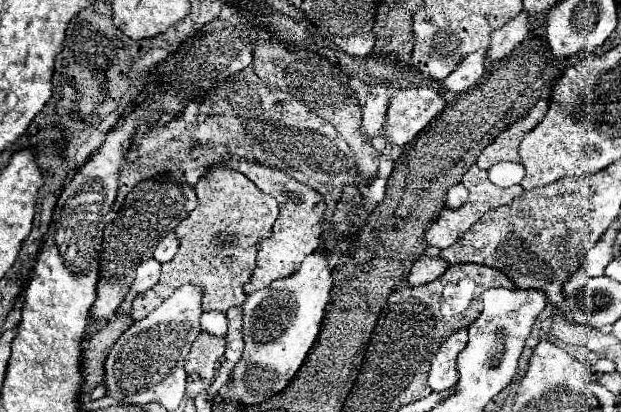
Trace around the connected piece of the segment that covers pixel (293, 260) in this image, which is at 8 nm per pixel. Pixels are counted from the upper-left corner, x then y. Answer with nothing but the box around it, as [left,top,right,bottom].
[225,158,327,294]

